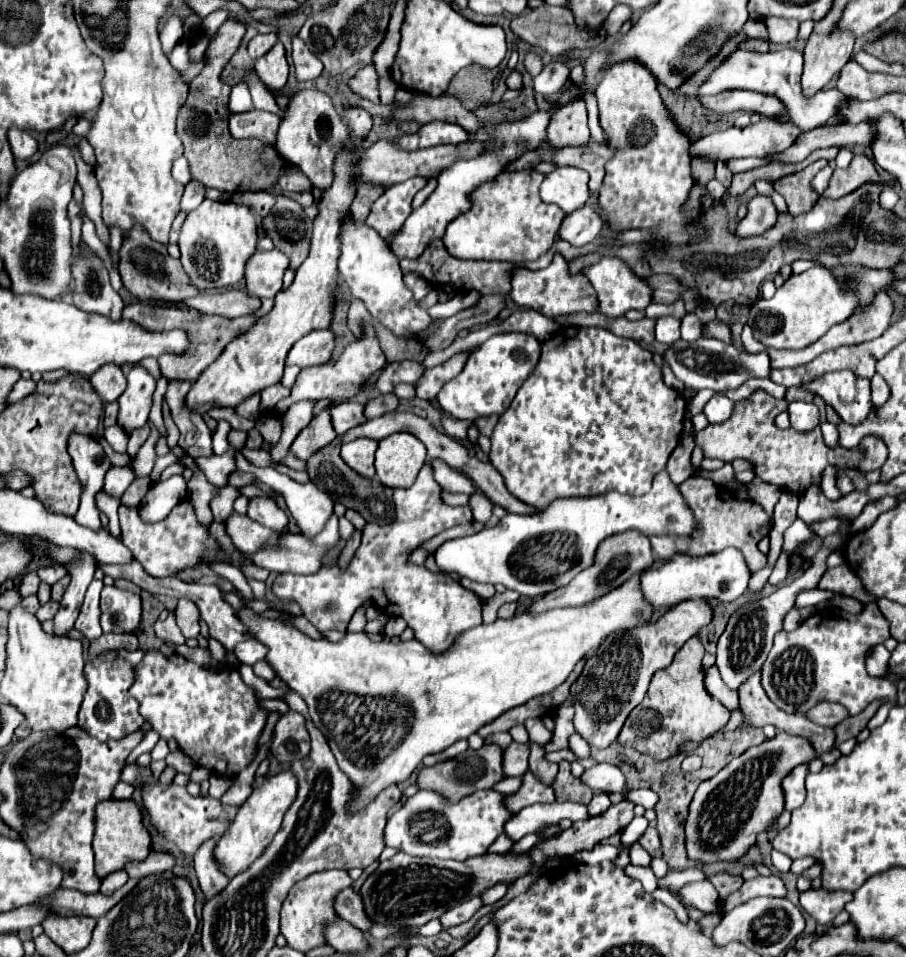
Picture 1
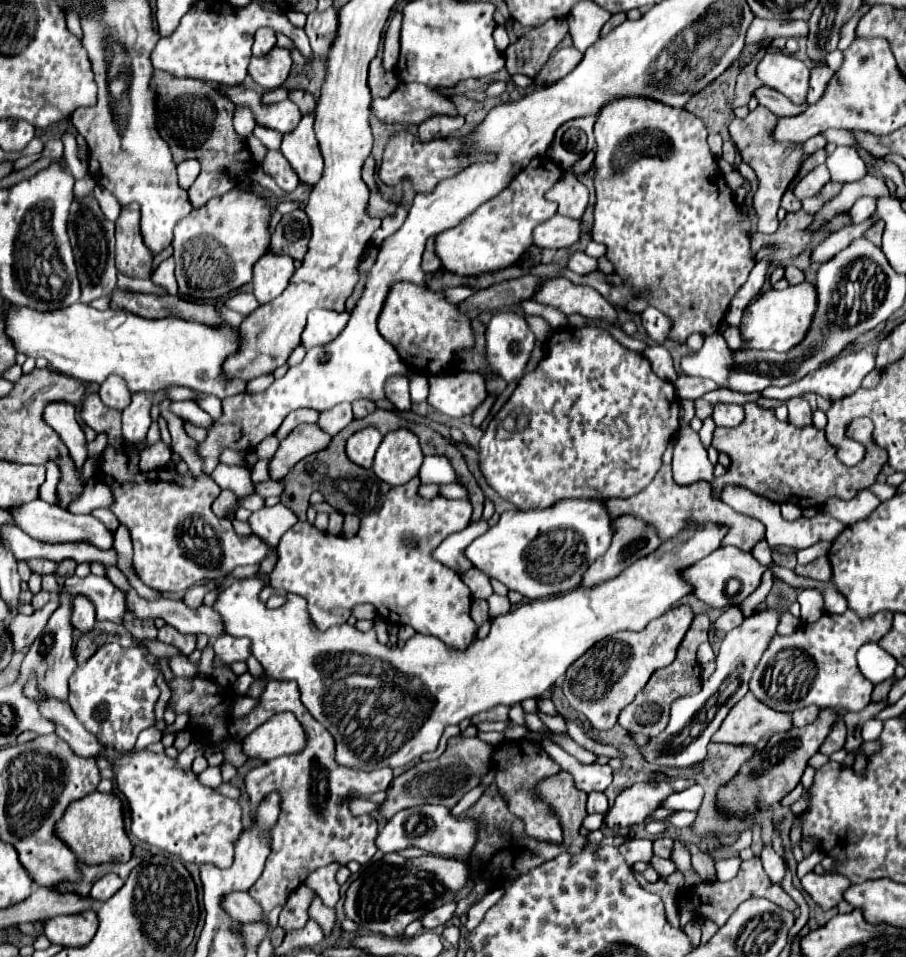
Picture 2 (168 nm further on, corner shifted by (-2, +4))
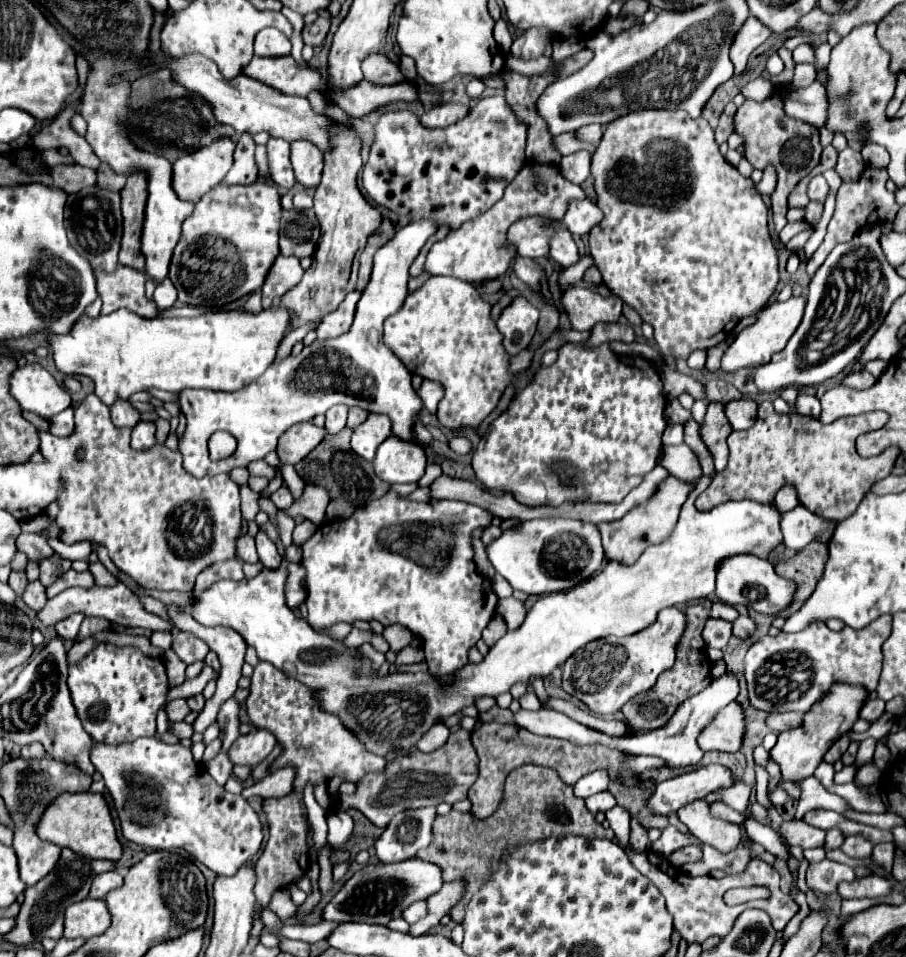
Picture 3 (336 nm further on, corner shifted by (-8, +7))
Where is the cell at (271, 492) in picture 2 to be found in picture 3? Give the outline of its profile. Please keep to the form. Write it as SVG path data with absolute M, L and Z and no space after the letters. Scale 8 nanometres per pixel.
M288 486L278 488L270 498L272 498L272 502L276 504L276 508L290 508L290 506L292 506L292 502L294 502L292 492L290 492L290 488L288 488Z

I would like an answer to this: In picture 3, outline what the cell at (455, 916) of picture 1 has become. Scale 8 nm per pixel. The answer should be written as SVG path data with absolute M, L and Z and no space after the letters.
M424 900L418 902L418 904L412 904L412 906L406 908L406 912L402 914L402 918L404 918L406 922L410 922L410 924L418 922L418 920L424 918L424 916L428 916L428 908L426 908L426 902L424 902Z

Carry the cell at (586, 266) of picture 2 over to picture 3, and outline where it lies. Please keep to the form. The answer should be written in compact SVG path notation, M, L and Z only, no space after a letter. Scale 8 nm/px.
M568 230L558 232L552 240L550 240L550 258L556 260L560 266L574 266L580 260L580 252L576 242L570 238Z

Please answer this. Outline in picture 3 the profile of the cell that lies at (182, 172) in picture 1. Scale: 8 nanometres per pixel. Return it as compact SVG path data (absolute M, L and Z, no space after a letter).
M222 138L190 156L182 156L182 160L176 160L172 184L178 196L196 202L220 184L234 164L234 146L234 140Z

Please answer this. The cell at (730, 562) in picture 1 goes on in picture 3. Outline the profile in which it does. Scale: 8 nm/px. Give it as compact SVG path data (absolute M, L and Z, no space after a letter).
M738 554L724 558L716 568L716 590L714 596L724 604L746 604L764 614L778 614L782 612L794 594L794 584L790 580L780 578L774 572L774 566L768 560L750 554Z

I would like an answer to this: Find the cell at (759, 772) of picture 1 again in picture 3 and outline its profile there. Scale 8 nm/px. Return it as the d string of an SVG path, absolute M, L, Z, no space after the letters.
M836 684L822 700L818 700L818 704L814 704L814 708L806 712L802 728L780 732L776 746L770 750L770 756L780 766L782 778L790 782L802 782L804 778L812 776L826 750L834 744L834 740L838 740L842 734L852 730L852 726L860 718L860 708L864 702L866 702L866 692L862 692L862 688Z

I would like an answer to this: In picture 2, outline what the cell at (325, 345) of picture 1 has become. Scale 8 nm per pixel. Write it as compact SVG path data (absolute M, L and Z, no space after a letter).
M314 309L308 315L308 325L302 333L302 343L306 349L330 343L340 335L350 319L348 311L328 311L328 309Z

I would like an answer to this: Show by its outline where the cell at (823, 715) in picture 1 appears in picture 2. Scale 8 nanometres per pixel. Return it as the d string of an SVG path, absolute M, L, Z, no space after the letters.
M812 705L812 707L804 707L800 711L794 711L792 713L792 727L804 727L808 723L812 723L816 717L818 717L818 707Z

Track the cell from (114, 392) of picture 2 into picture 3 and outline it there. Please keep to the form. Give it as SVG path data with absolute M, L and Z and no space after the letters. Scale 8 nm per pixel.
M118 398L112 406L110 406L110 414L116 426L128 426L132 428L138 420L140 420L140 412L132 406L130 400L122 400Z

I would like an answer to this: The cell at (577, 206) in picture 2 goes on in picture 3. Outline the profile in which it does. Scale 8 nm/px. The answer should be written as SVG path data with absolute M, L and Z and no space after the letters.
M582 198L582 200L572 200L564 218L562 218L562 224L572 232L572 234L586 234L590 232L590 228L594 224L598 224L602 220L602 210L592 204L590 198Z

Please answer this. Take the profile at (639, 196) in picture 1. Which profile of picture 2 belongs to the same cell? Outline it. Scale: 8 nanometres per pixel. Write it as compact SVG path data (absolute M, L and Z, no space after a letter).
M626 97L600 111L594 137L596 205L592 239L606 245L606 257L624 285L630 285L638 299L646 299L648 305L670 317L670 341L686 343L692 333L714 335L732 297L746 283L754 267L754 255L750 251L750 217L738 211L734 193L722 179L724 175L706 145L704 121L686 109L664 107L664 103L642 97Z

